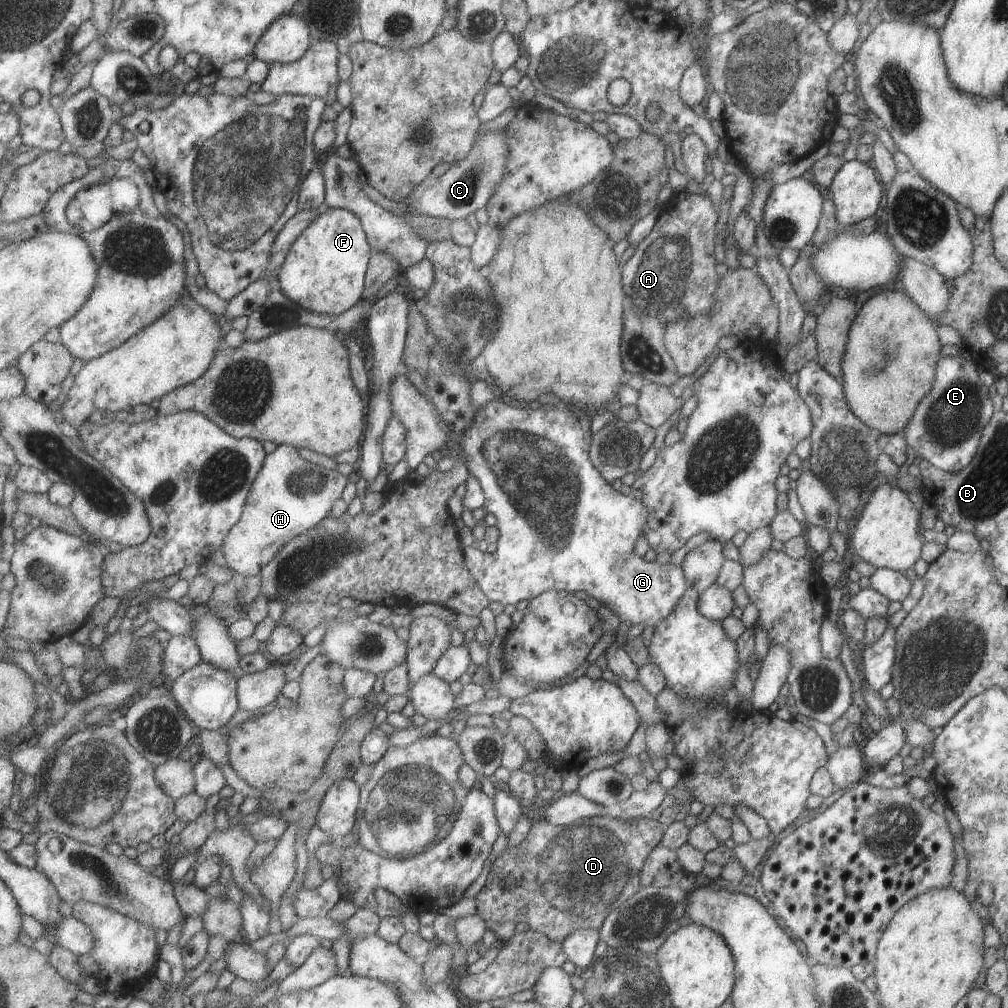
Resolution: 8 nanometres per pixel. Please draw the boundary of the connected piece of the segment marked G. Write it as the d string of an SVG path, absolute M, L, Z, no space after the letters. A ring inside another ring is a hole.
M407 375L396 376L391 392L394 416L399 416L408 428L404 471L415 470L427 456L437 457L443 451L455 454L455 460L463 459L471 476L481 481L487 498L484 508L498 520L500 540L493 554L466 549L466 565L491 602L515 605L521 600L531 602L548 591L573 594L583 591L587 597L615 612L619 621L630 624L634 631L646 626L654 628L673 611L673 606L688 586L683 570L675 564L659 564L655 560L647 562L633 554L633 542L639 538L641 526L645 526L649 518L649 510L636 498L615 491L600 471L591 465L587 450L593 412L573 410L572 407L551 409L548 406L525 410L502 400L493 400L477 408L470 427L457 430L436 404L413 386Z

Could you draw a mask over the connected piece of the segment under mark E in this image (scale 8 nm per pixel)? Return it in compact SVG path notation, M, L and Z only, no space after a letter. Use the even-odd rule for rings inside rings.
M940 354L937 359L935 382L933 382L931 392L917 403L909 422L900 432L905 439L907 448L915 450L917 460L925 459L946 473L956 473L969 464L977 452L981 431L994 413L987 387L979 381L976 367L976 363L964 360L958 355L946 357Z

